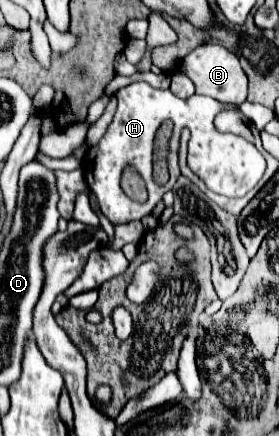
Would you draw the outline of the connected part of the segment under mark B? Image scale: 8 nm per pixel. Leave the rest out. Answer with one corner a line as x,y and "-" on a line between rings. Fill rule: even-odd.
201,46
185,56
181,70
193,80
197,94
211,96
225,104
243,104
247,98
247,76
239,64
239,58
221,46

